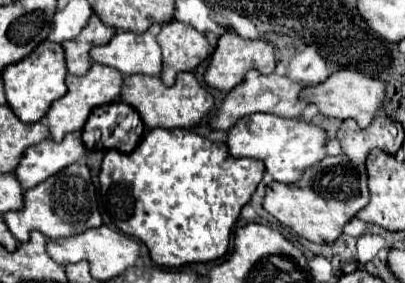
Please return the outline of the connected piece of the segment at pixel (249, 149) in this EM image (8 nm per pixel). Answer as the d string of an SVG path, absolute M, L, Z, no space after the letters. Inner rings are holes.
M251 114L251 116L239 120L239 124L229 130L227 146L229 146L231 156L261 160L265 164L265 170L273 176L273 180L291 184L291 182L299 182L307 168L319 164L319 160L323 160L327 156L327 150L325 150L327 132L321 126L315 126L315 124L299 120L299 118L283 118L283 116L277 116L277 114Z

